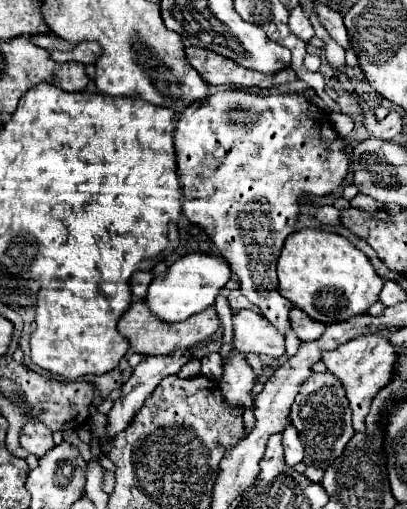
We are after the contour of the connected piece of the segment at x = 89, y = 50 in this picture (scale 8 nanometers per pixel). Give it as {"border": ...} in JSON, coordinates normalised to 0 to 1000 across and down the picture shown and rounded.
{"border":[[[192,84],[177,100],[123,100],[123,112],[143,124],[162,124],[162,120],[197,120],[206,128],[236,124],[236,116],[246,112],[246,88],[241,84]]]}

